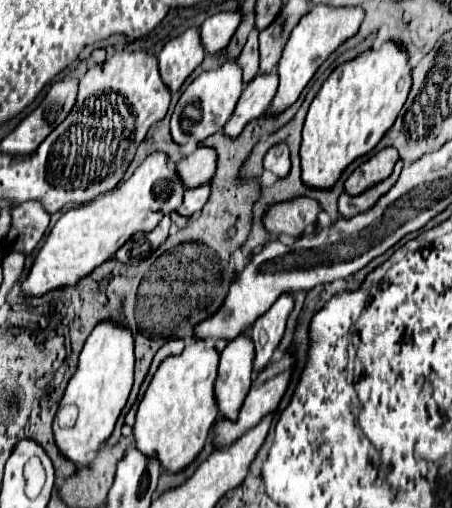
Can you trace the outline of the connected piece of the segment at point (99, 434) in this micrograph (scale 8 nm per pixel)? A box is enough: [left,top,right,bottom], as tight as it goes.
[52,322,134,472]

